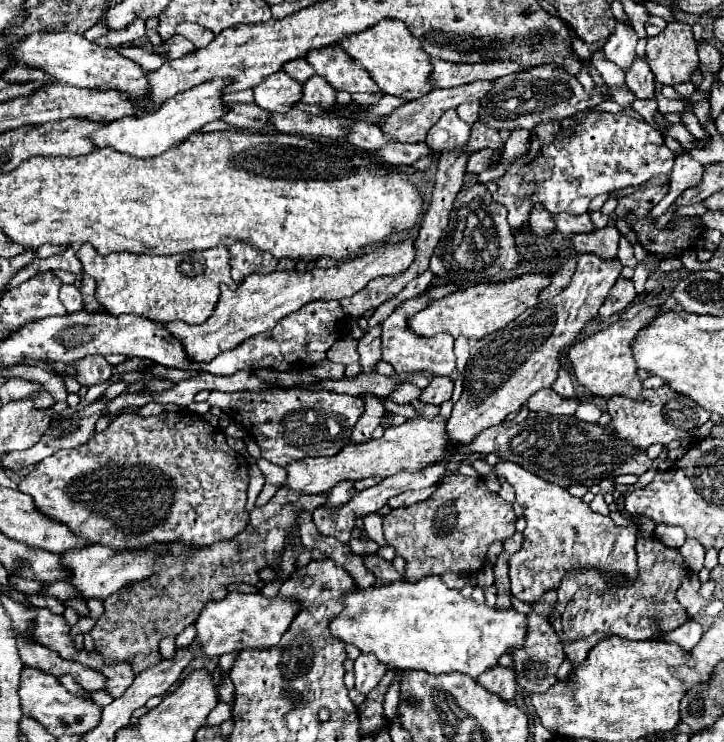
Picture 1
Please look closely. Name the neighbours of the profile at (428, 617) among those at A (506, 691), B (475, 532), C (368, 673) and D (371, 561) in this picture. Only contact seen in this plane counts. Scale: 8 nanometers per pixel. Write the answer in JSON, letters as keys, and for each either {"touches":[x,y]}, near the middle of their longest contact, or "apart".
{"A":{"touches":[486,671]},"B":{"touches":[422,579]},"C":{"touches":[378,659]},"D":{"touches":[390,583]}}

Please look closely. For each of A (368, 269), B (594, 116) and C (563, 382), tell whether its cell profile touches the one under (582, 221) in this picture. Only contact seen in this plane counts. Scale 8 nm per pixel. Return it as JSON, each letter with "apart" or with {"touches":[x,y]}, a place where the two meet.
{"A":"apart","B":{"touches":[570,213]},"C":"apart"}

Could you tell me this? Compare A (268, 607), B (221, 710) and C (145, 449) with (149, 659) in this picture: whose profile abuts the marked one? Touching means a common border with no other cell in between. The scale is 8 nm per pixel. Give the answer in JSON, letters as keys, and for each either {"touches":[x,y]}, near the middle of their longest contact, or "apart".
{"A":{"touches":[206,603]},"B":"apart","C":{"touches":[228,539]}}

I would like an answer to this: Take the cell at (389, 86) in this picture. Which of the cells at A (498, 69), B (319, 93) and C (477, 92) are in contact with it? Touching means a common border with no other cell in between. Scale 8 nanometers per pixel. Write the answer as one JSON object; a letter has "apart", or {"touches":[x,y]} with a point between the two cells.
{"A":{"touches":[432,73]},"B":"apart","C":{"touches":[421,96]}}

